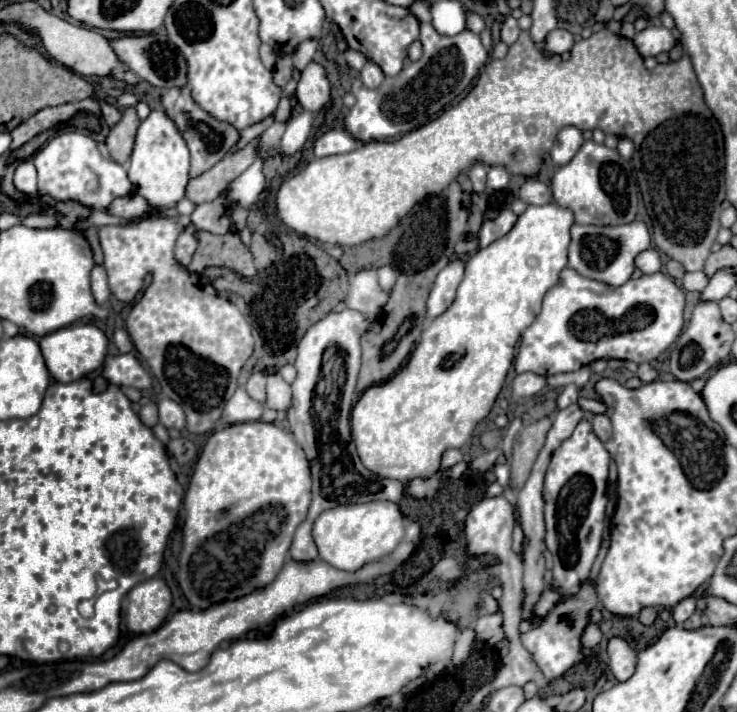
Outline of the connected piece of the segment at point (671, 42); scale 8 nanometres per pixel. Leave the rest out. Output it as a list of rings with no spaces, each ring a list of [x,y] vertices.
[[[649,25],[647,29],[639,31],[633,37],[633,45],[637,47],[641,57],[649,57],[649,55],[659,55],[659,53],[669,52],[676,44],[675,37],[671,35],[669,29],[665,29],[663,25]]]

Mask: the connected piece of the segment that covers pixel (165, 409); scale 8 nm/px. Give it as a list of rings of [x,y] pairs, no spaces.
[[[161,399],[157,403],[159,407],[159,423],[165,425],[167,429],[173,427],[173,429],[183,429],[185,427],[185,413],[179,405],[175,405],[175,401],[171,399]]]

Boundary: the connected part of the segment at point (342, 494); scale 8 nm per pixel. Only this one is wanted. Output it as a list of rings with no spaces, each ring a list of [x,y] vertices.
[[[343,309],[339,313],[329,313],[327,317],[323,317],[319,323],[311,325],[305,333],[305,337],[299,343],[299,355],[295,361],[295,369],[297,369],[297,379],[291,385],[293,387],[293,403],[287,411],[287,419],[289,419],[289,427],[291,433],[297,441],[297,445],[303,447],[303,451],[307,453],[309,465],[311,465],[311,475],[313,475],[313,503],[307,515],[307,521],[303,521],[295,533],[289,557],[293,561],[301,561],[301,563],[311,563],[317,561],[317,547],[311,539],[311,525],[315,521],[315,517],[331,507],[337,505],[347,505],[347,503],[369,503],[369,501],[391,501],[391,503],[399,503],[399,499],[403,497],[403,483],[399,481],[391,481],[385,479],[381,481],[379,475],[371,473],[359,459],[355,445],[351,443],[351,409],[355,403],[355,383],[357,383],[357,373],[359,373],[359,365],[361,365],[361,345],[359,345],[359,337],[369,329],[371,321],[367,321],[361,313],[357,311],[349,311]]]

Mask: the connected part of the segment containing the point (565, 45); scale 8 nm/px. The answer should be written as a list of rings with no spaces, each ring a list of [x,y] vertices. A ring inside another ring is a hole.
[[[555,29],[555,31],[551,31],[549,35],[547,35],[547,41],[545,41],[545,49],[547,49],[547,53],[567,53],[571,47],[573,47],[573,35],[569,33],[569,31],[565,31],[565,29]]]

